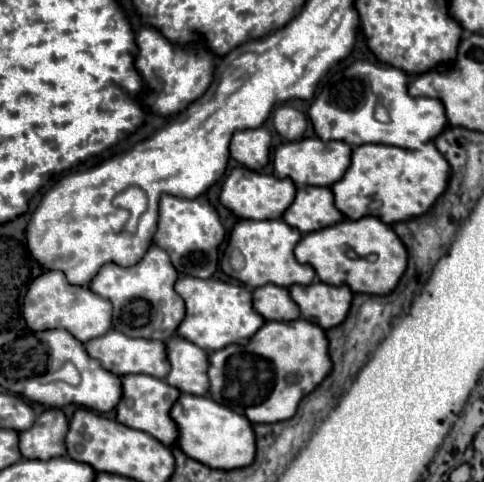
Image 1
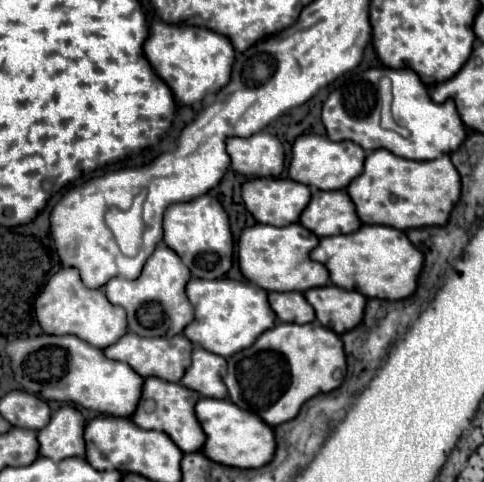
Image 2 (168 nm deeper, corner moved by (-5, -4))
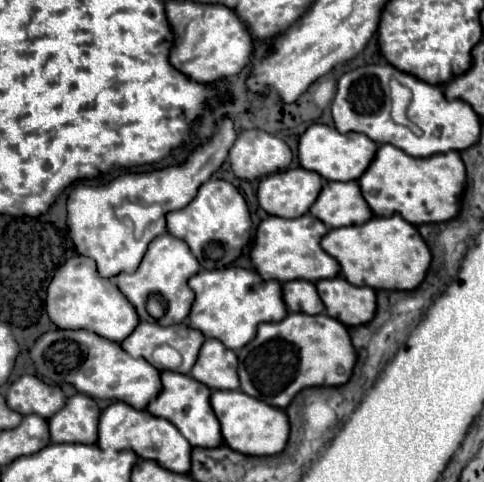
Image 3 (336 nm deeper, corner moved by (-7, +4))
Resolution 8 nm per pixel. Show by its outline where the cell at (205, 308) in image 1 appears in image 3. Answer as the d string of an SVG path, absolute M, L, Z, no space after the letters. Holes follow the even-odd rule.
M237 266L223 270L201 270L189 278L189 286L195 292L189 326L201 330L205 338L221 340L231 350L243 348L243 344L251 342L257 324L279 322L287 314L281 298L281 284L277 280L263 280L255 270Z

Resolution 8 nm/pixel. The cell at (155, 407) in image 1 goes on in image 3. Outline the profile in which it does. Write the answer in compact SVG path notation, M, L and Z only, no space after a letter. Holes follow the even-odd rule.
M161 372L161 392L157 394L157 398L147 406L147 412L151 412L153 416L165 418L171 424L175 424L181 434L189 440L191 446L201 446L201 448L215 448L215 444L221 444L221 428L219 428L219 420L211 410L209 404L209 396L211 390L197 382L191 376L179 374L179 372Z

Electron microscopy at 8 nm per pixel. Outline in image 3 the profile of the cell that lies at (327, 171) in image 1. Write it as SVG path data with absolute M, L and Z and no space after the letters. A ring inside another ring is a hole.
M325 124L309 126L299 138L299 150L297 150L299 164L305 170L317 172L323 180L339 180L339 182L359 180L359 176L367 170L367 164L373 160L375 152L377 152L377 144L369 140L365 134L359 132L341 134Z

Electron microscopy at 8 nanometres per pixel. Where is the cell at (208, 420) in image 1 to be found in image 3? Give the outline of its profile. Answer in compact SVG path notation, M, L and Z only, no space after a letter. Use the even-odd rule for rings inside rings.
M241 390L211 392L211 406L221 422L223 442L229 448L235 448L235 452L243 452L247 456L273 456L285 448L289 438L289 420L285 410L271 408L269 404L263 404Z

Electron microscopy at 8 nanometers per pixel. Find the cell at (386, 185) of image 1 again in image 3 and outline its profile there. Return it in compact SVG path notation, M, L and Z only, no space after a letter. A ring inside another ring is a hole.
M381 144L373 162L357 182L375 216L393 216L399 212L413 226L447 222L459 212L459 198L465 188L465 166L459 152L411 158L393 144Z

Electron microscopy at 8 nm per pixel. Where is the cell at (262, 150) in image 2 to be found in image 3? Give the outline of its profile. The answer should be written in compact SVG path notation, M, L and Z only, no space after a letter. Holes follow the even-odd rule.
M243 130L229 150L235 176L245 180L283 172L291 164L289 146L275 134L263 130Z

